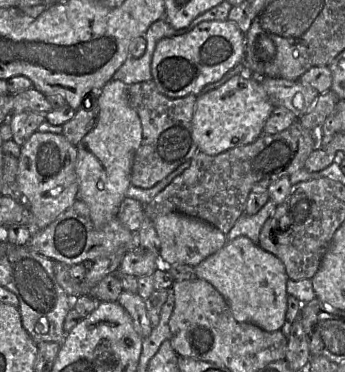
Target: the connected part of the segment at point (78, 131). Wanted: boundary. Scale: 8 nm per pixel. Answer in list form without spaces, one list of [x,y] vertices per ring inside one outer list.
[[[100,91],[91,92],[82,101],[75,116],[62,125],[62,133],[67,140],[77,145],[80,140],[93,129],[98,118],[98,96]]]

